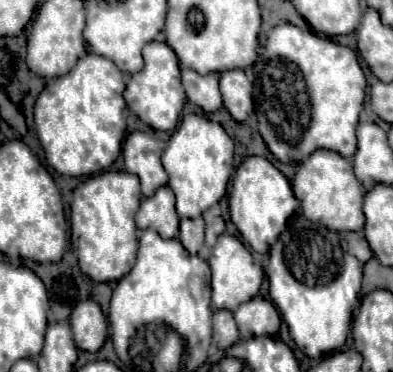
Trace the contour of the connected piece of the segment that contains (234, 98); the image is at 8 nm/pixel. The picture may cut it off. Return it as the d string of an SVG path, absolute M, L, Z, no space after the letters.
M227 70L219 74L221 82L221 94L223 94L223 106L229 110L229 114L243 122L253 112L253 84L245 76L243 70Z

